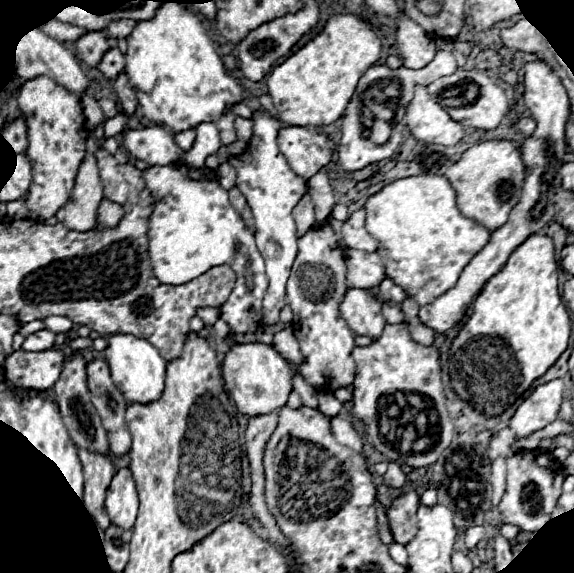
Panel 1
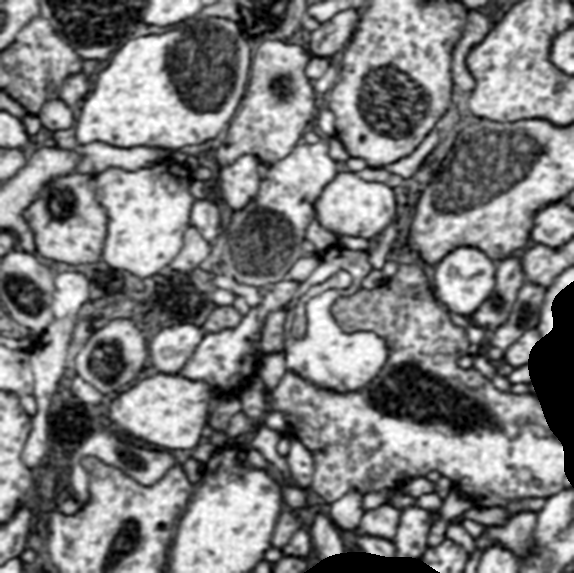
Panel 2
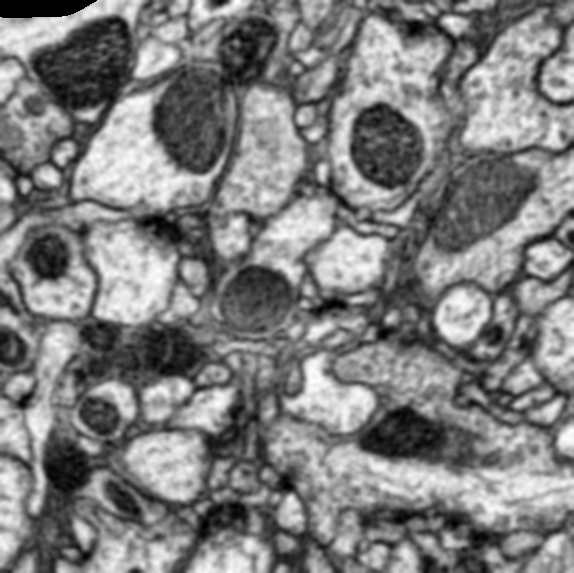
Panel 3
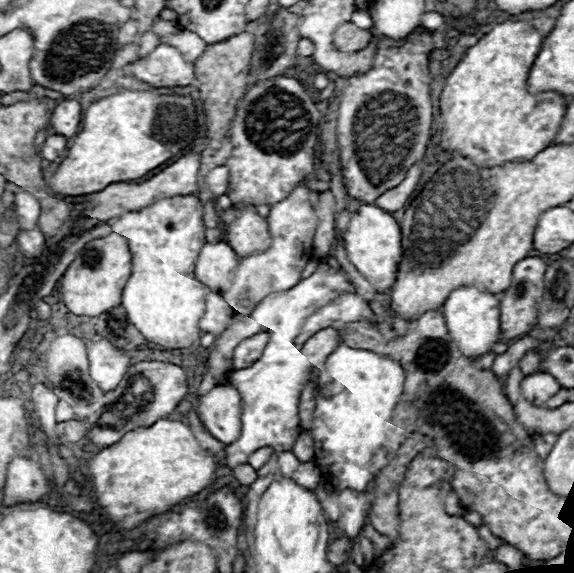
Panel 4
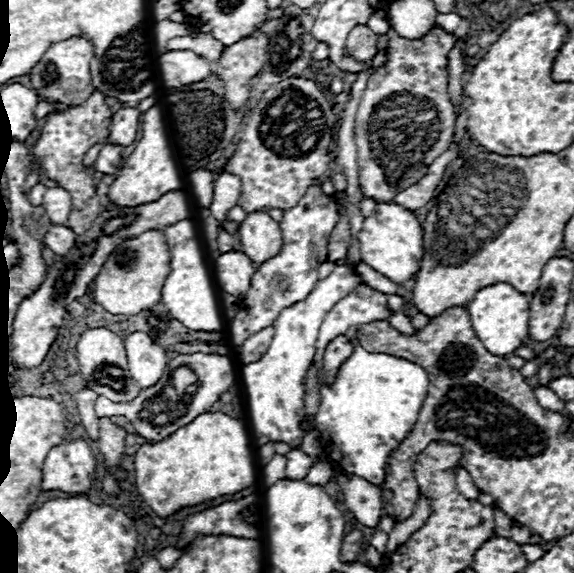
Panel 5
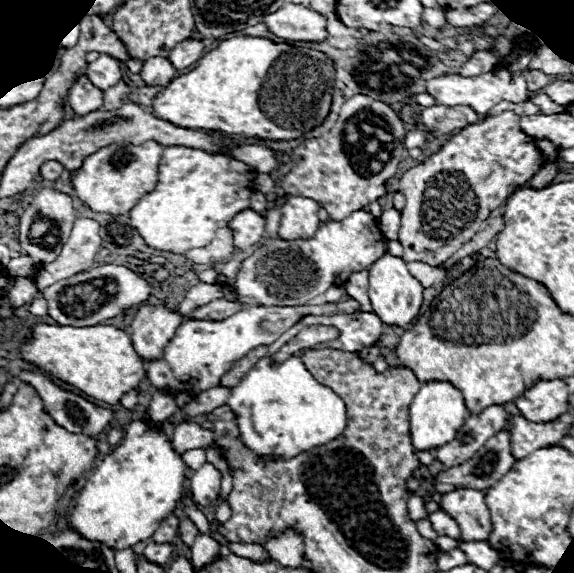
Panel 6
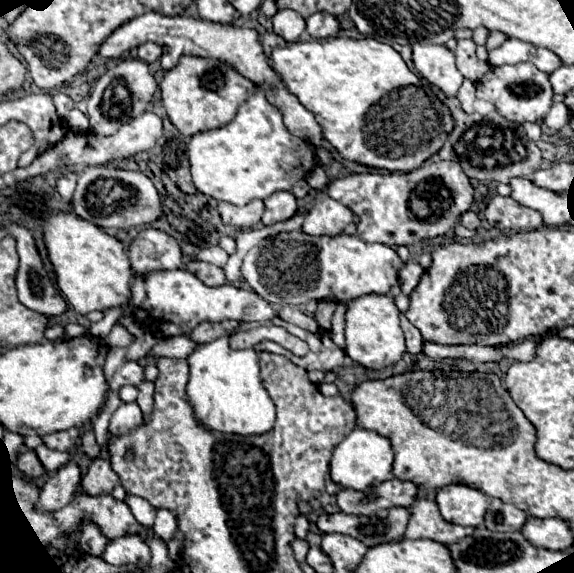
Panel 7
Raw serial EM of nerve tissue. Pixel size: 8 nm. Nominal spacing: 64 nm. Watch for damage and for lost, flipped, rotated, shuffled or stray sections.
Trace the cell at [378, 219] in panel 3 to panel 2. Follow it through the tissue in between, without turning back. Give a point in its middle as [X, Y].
[407, 167]

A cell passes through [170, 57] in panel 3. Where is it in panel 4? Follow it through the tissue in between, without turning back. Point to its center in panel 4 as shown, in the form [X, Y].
[165, 68]

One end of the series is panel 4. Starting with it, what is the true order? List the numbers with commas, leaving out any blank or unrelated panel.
4, 5, 1, 6, 7, 2, 3

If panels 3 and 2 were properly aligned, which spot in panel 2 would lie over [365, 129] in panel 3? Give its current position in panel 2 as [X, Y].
[372, 84]

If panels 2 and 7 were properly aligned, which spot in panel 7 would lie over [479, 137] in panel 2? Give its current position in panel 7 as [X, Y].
[495, 393]

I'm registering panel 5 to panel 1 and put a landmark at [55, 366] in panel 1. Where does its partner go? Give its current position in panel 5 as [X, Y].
[573, 355]

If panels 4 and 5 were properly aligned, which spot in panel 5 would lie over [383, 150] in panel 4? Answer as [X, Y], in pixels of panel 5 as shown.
[402, 148]

